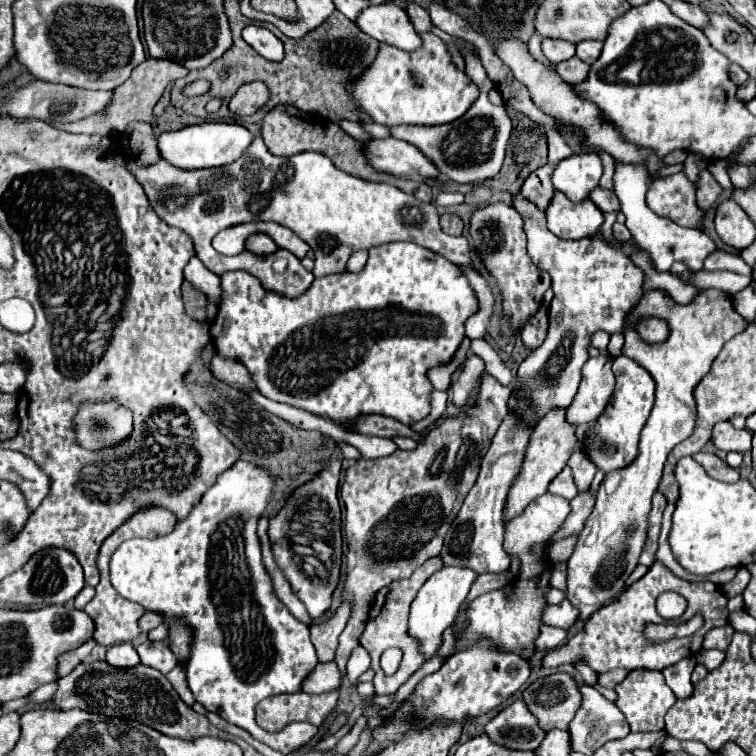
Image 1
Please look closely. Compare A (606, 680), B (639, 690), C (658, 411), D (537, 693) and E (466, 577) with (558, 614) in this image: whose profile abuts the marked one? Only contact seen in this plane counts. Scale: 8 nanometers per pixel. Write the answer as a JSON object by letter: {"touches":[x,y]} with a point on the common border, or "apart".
{"A":"apart","B":"apart","C":{"touches":[573,606]},"D":"apart","E":"apart"}

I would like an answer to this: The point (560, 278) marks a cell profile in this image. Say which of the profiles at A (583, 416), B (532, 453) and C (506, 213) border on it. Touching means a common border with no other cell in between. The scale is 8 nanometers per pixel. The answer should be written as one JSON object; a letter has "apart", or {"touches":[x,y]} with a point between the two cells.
{"A":{"touches":[578,385]},"B":{"touches":[549,413]},"C":{"touches":[527,244]}}

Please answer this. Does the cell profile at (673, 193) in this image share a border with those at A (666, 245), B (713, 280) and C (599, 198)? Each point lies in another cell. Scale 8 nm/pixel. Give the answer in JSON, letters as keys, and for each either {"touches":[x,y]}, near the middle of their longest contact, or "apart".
{"A":{"touches":[663,216]},"B":"apart","C":"apart"}

